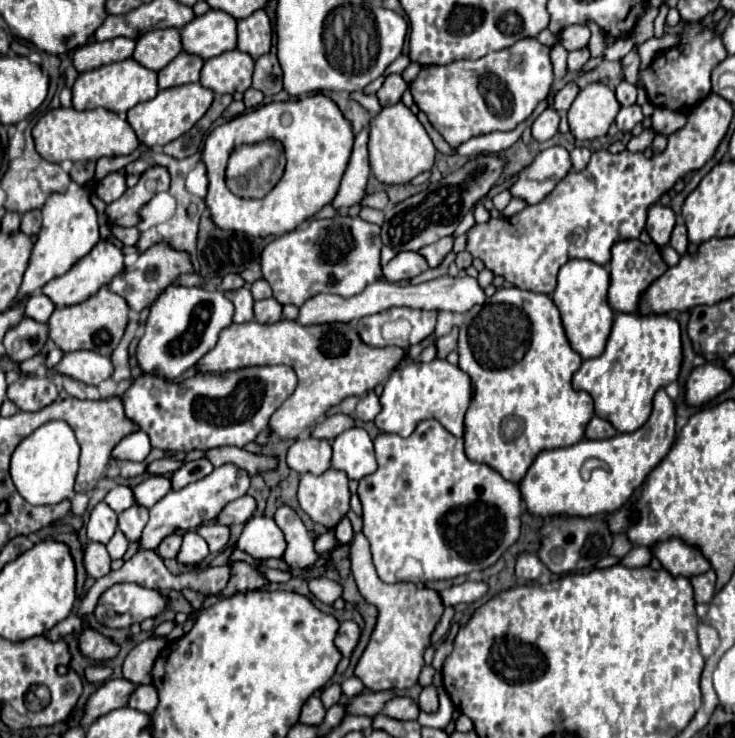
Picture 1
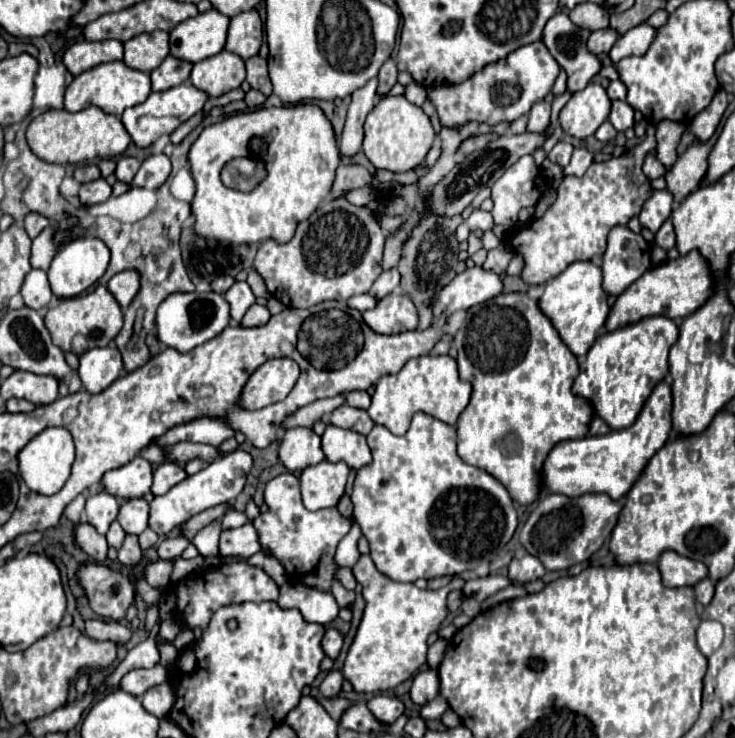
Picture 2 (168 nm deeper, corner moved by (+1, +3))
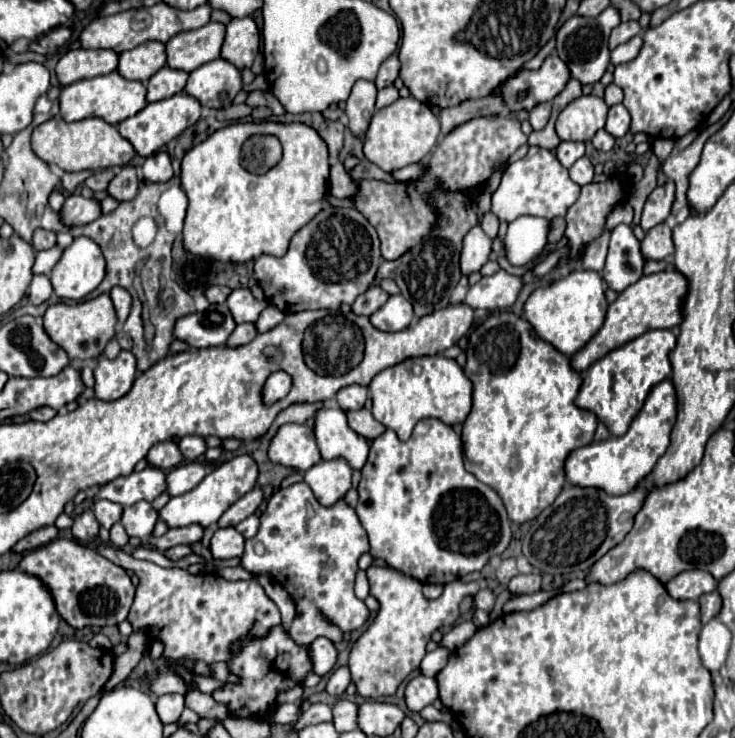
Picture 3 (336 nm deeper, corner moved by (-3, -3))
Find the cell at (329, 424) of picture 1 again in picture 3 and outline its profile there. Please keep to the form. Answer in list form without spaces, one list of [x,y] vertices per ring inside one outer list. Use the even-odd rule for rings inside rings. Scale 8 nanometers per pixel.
[[[369,409],[349,411],[349,413],[347,413],[347,421],[349,421],[349,427],[351,427],[355,433],[363,435],[363,437],[369,439],[369,441],[375,439],[375,437],[379,437],[379,435],[385,431],[385,427],[383,427],[379,421],[375,421],[375,417],[371,415]]]

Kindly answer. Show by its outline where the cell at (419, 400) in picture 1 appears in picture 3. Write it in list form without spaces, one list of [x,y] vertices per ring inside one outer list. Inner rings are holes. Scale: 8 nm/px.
[[[443,355],[407,359],[395,367],[389,367],[375,375],[369,385],[373,399],[373,417],[383,423],[387,429],[393,429],[401,441],[411,437],[411,431],[417,421],[425,417],[441,419],[447,425],[463,423],[471,411],[471,391],[473,385],[465,377],[463,369],[455,359],[445,359]],[[419,365],[421,373],[415,375],[413,367]]]

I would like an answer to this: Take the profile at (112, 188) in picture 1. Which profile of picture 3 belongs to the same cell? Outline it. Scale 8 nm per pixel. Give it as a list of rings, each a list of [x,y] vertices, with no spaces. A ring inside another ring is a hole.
[[[73,193],[67,197],[61,215],[67,225],[87,225],[101,215],[101,203],[99,199],[85,199],[83,195]]]

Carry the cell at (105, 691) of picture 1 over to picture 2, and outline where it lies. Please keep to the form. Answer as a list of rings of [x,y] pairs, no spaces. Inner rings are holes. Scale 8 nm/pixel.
[[[155,665],[151,669],[133,669],[129,671],[123,681],[121,681],[121,689],[125,689],[131,695],[141,697],[145,691],[149,691],[155,685],[165,683],[169,677],[167,669],[163,665]]]

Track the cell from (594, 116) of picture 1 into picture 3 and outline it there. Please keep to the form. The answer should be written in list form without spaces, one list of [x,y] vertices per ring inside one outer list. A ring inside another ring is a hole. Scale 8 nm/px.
[[[581,95],[571,101],[557,119],[557,135],[561,141],[589,141],[605,127],[609,107],[601,97]]]

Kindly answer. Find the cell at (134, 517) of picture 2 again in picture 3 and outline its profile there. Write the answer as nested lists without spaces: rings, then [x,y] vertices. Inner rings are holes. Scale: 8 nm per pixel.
[[[135,503],[135,507],[125,507],[121,525],[125,527],[129,537],[139,537],[145,539],[153,533],[153,527],[157,523],[159,515],[153,509],[151,503]]]

